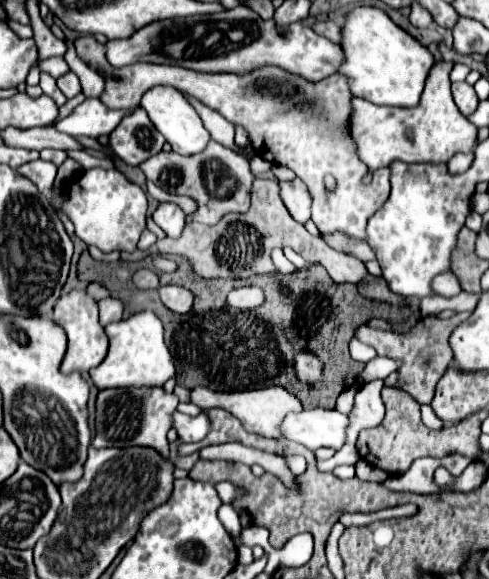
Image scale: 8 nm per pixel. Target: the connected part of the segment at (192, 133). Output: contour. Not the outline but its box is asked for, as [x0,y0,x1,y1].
[140,87,212,155]

